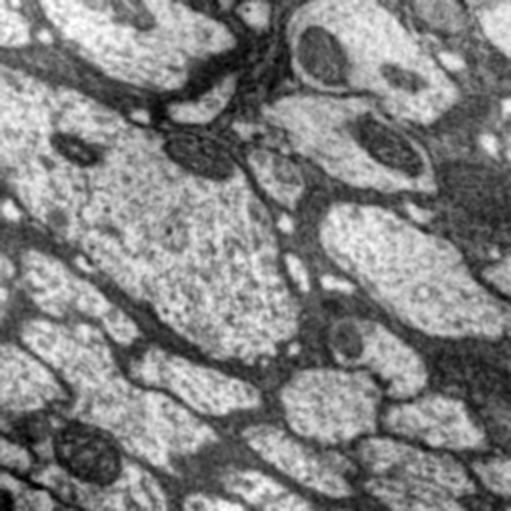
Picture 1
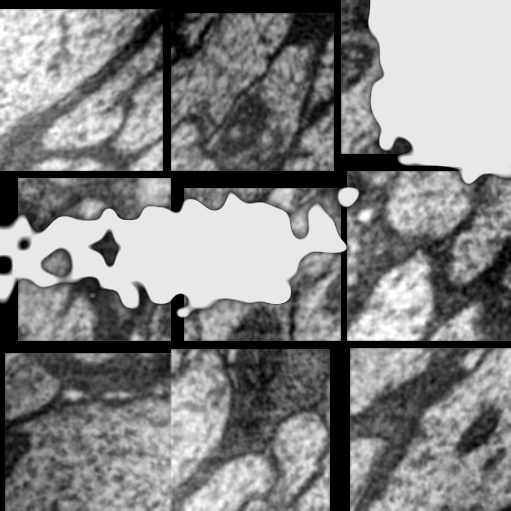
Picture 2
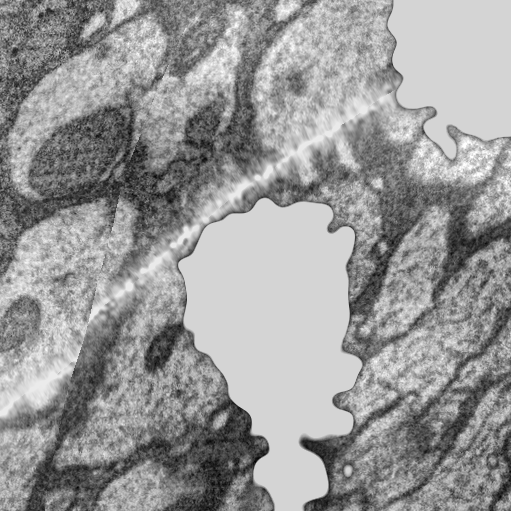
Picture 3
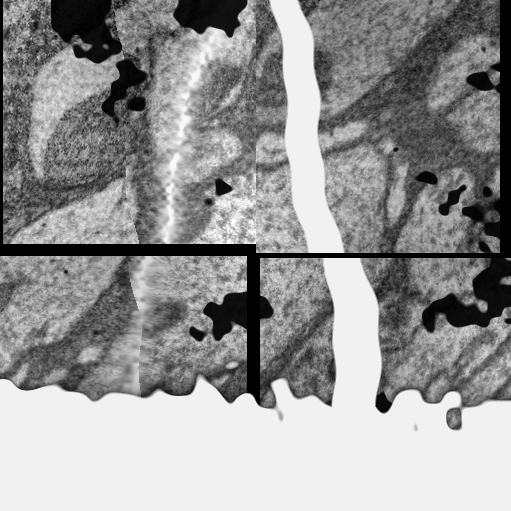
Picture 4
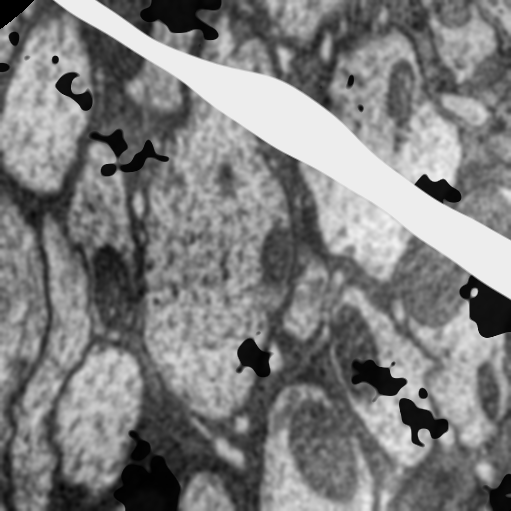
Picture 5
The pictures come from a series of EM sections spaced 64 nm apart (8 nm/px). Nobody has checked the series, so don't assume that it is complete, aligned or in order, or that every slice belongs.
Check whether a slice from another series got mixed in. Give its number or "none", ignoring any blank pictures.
none

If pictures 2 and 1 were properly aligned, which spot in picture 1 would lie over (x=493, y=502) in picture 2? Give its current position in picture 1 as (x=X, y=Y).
(x=32, y=195)

